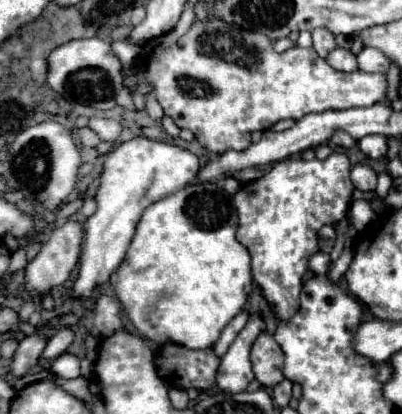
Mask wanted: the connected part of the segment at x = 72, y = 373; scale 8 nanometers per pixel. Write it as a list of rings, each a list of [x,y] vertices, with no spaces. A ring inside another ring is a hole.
[[[64,353],[58,359],[54,359],[50,369],[52,369],[54,375],[58,375],[62,379],[76,379],[76,377],[80,377],[80,361],[78,361],[76,355],[70,355],[70,353]]]

